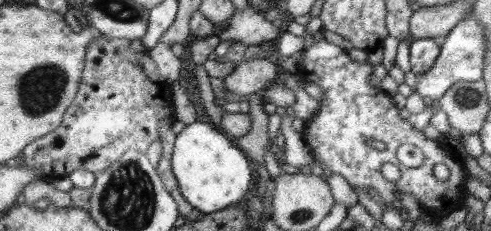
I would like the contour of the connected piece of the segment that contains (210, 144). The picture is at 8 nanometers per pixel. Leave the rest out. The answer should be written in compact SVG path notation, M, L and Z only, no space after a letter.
M193 122L176 135L171 157L181 195L203 214L235 205L248 197L253 188L253 164L233 142L233 138L217 129L212 123Z

